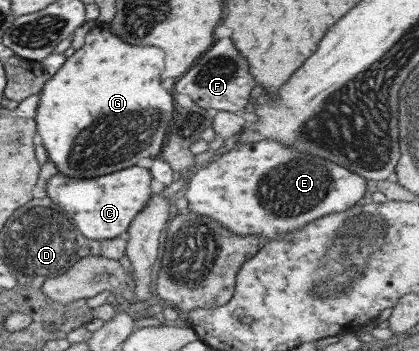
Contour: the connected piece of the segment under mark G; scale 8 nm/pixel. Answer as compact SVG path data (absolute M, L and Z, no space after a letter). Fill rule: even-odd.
M106 23L95 24L94 27L90 28L84 34L84 44L75 50L71 56L66 57L55 74L49 76L48 80L44 81L43 87L38 92L39 101L35 117L33 118L41 144L47 152L48 160L54 164L54 168L56 168L58 174L62 174L62 176L74 176L74 178L104 176L104 174L112 174L116 170L122 170L122 168L128 169L130 166L136 165L136 162L142 158L152 159L161 151L166 137L166 130L172 124L175 113L173 95L164 90L160 86L160 80L158 80L158 74L162 70L162 58L164 58L164 54L158 48L152 48L152 46L132 46L131 44L122 42L120 38L111 33Z

